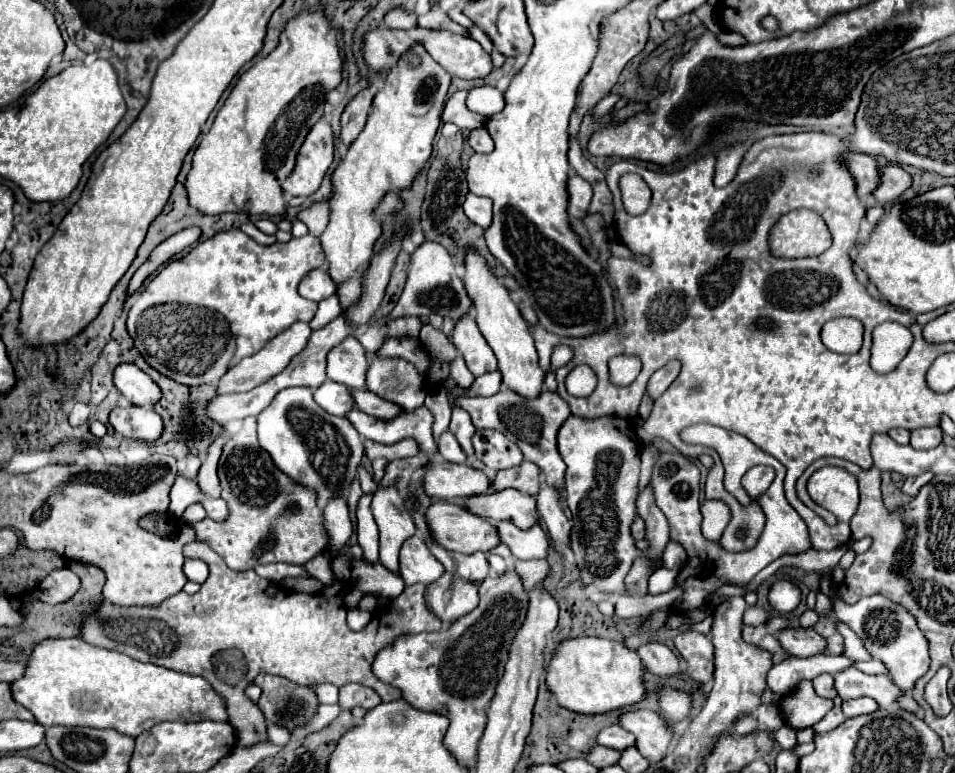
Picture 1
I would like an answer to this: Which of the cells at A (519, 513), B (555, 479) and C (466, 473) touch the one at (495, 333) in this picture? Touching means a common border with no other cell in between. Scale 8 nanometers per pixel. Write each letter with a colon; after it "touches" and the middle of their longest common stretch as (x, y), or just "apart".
A: apart
B: touches (519, 392)
C: apart

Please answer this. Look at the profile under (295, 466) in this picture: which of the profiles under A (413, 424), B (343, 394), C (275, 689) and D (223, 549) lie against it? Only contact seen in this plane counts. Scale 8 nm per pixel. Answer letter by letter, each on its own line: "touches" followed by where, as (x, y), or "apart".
A: touches (354, 427)
B: touches (323, 408)
C: apart
D: touches (287, 474)

